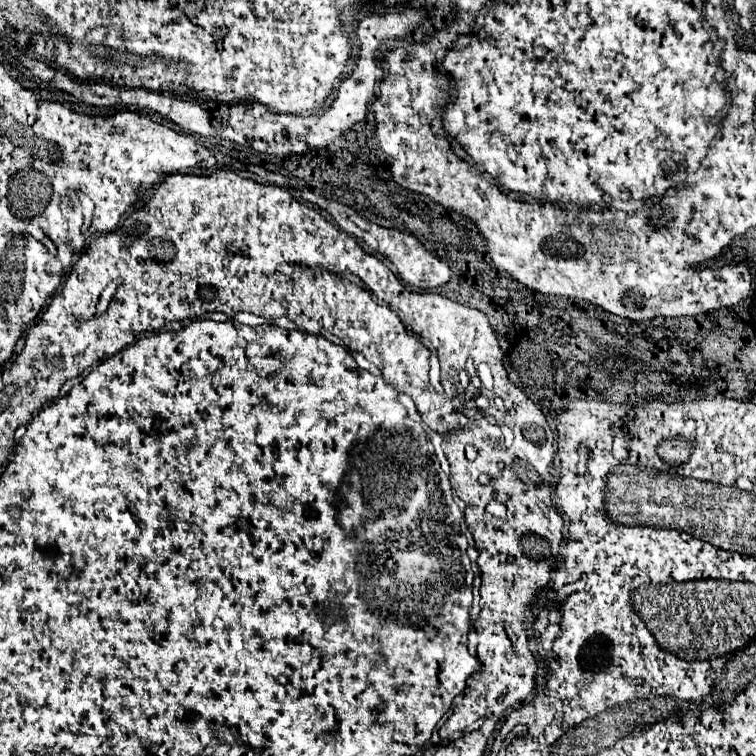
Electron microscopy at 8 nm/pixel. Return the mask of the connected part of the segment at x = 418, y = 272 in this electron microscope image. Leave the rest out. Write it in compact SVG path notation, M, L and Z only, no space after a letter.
M351 223L351 225L347 227L347 231L349 231L353 237L363 239L373 251L377 251L377 253L381 253L385 259L389 259L389 261L397 267L401 279L403 279L407 285L413 285L415 289L429 291L429 289L441 287L441 285L447 283L449 277L451 277L451 269L449 269L447 263L443 263L443 261L439 261L437 257L433 257L415 237L405 235L405 233L401 233L399 229L385 229L385 227L379 227L379 225L375 225L375 223L369 223L367 229L359 229L357 225Z

